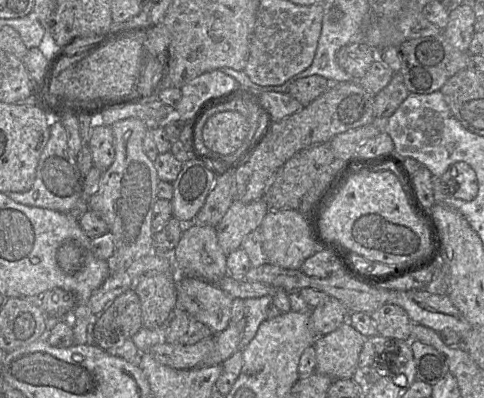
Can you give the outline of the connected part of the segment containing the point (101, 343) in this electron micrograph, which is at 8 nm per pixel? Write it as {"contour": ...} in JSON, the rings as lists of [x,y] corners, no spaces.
{"contour":[[[135,290],[119,295],[99,315],[93,328],[94,345],[113,351],[142,327],[140,299]]]}

